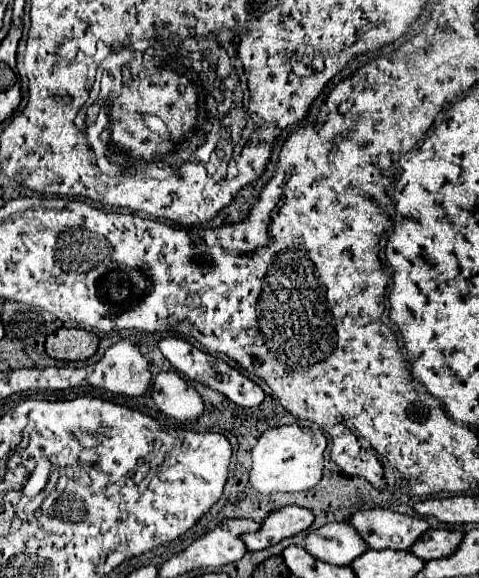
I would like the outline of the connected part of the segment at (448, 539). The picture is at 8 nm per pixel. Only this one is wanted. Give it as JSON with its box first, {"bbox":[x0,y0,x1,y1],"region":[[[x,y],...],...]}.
{"bbox":[410,529,462,561],"region":[[[430,529],[426,531],[412,547],[410,551],[420,557],[422,561],[430,561],[430,559],[442,559],[452,555],[460,541],[462,541],[462,533],[460,531],[446,531],[446,529]]]}

